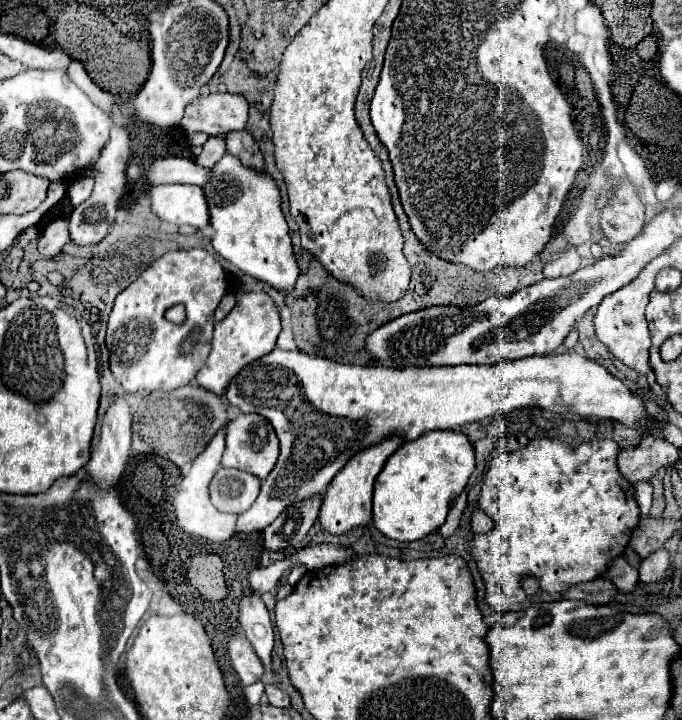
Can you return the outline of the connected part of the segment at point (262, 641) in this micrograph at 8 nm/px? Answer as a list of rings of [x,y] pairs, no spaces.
[[[258,593],[244,597],[240,601],[240,625],[246,631],[246,639],[252,643],[262,665],[268,671],[276,673],[276,669],[272,665],[272,649],[274,649],[272,621],[270,621],[270,613]]]

